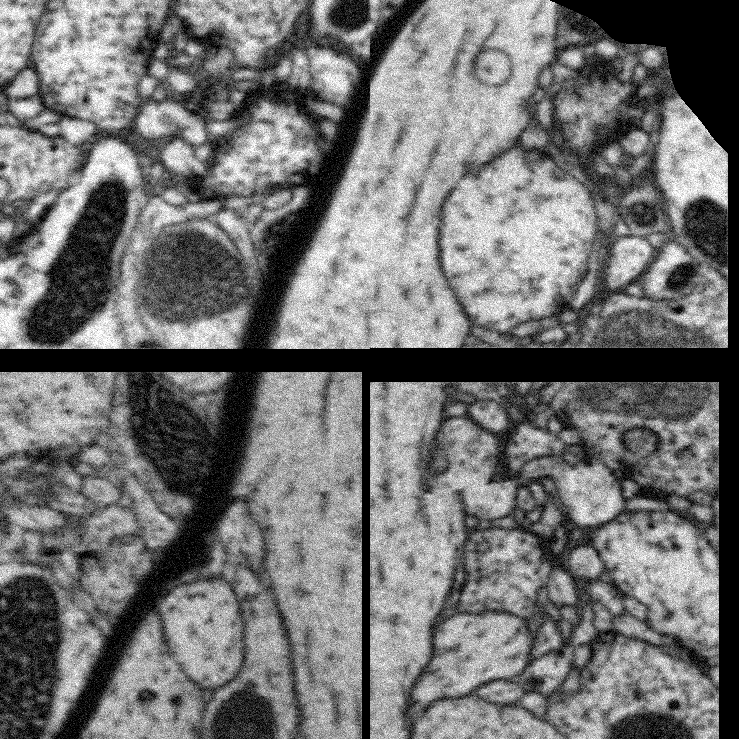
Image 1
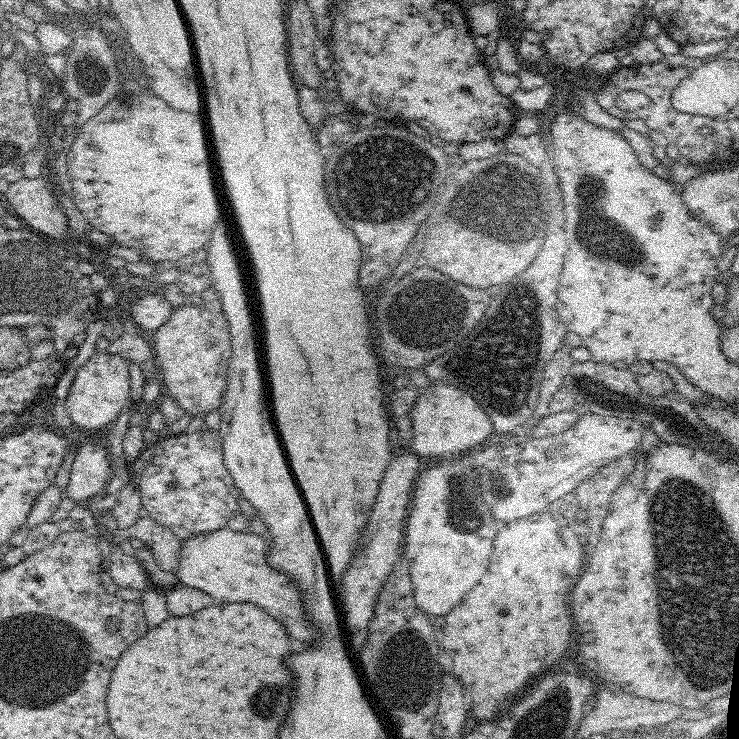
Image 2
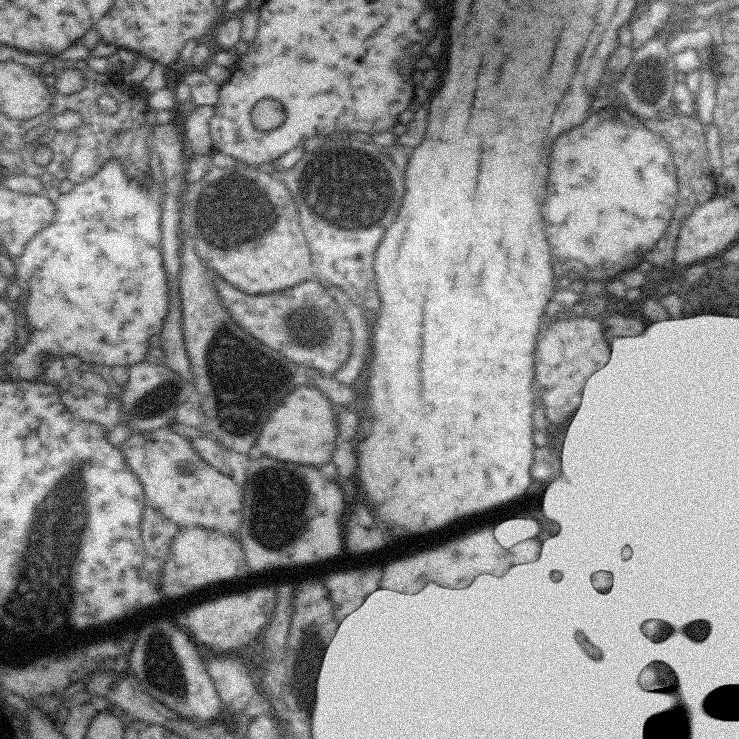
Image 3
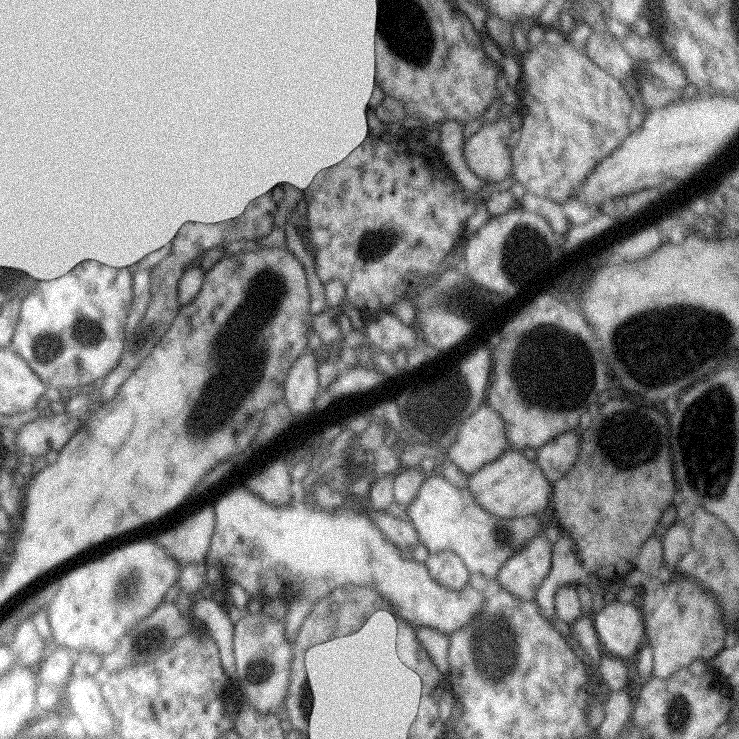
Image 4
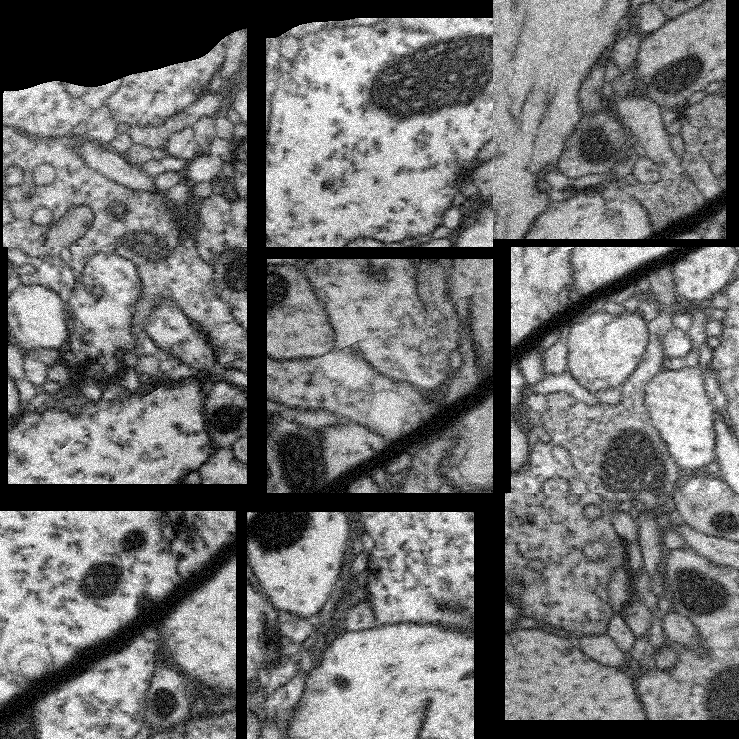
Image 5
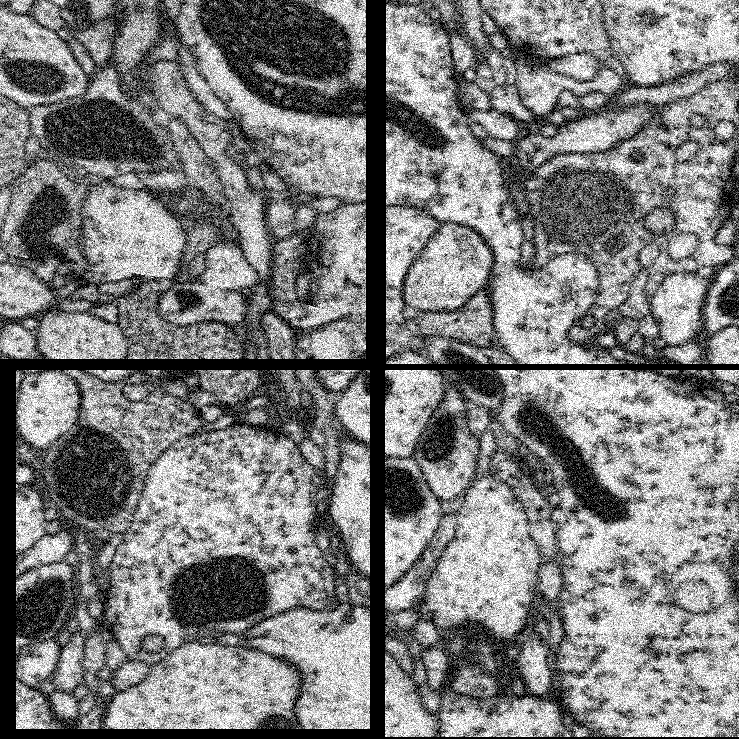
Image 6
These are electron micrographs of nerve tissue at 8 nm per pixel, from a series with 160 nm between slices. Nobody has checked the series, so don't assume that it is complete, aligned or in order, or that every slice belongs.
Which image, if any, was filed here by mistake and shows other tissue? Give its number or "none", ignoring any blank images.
4

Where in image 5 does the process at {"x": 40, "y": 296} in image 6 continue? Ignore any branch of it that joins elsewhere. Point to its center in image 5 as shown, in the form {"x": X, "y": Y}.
{"x": 703, "y": 271}

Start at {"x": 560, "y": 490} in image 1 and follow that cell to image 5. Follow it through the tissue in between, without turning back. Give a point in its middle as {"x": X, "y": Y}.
{"x": 677, "y": 401}

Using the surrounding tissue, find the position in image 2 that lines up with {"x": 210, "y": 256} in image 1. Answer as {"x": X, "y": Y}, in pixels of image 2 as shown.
{"x": 485, "y": 180}

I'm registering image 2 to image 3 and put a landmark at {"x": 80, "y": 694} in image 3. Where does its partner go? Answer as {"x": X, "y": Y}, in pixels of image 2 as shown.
{"x": 639, "y": 727}

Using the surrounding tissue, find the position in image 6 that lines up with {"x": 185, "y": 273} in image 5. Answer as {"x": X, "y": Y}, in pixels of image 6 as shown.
{"x": 541, "y": 246}

